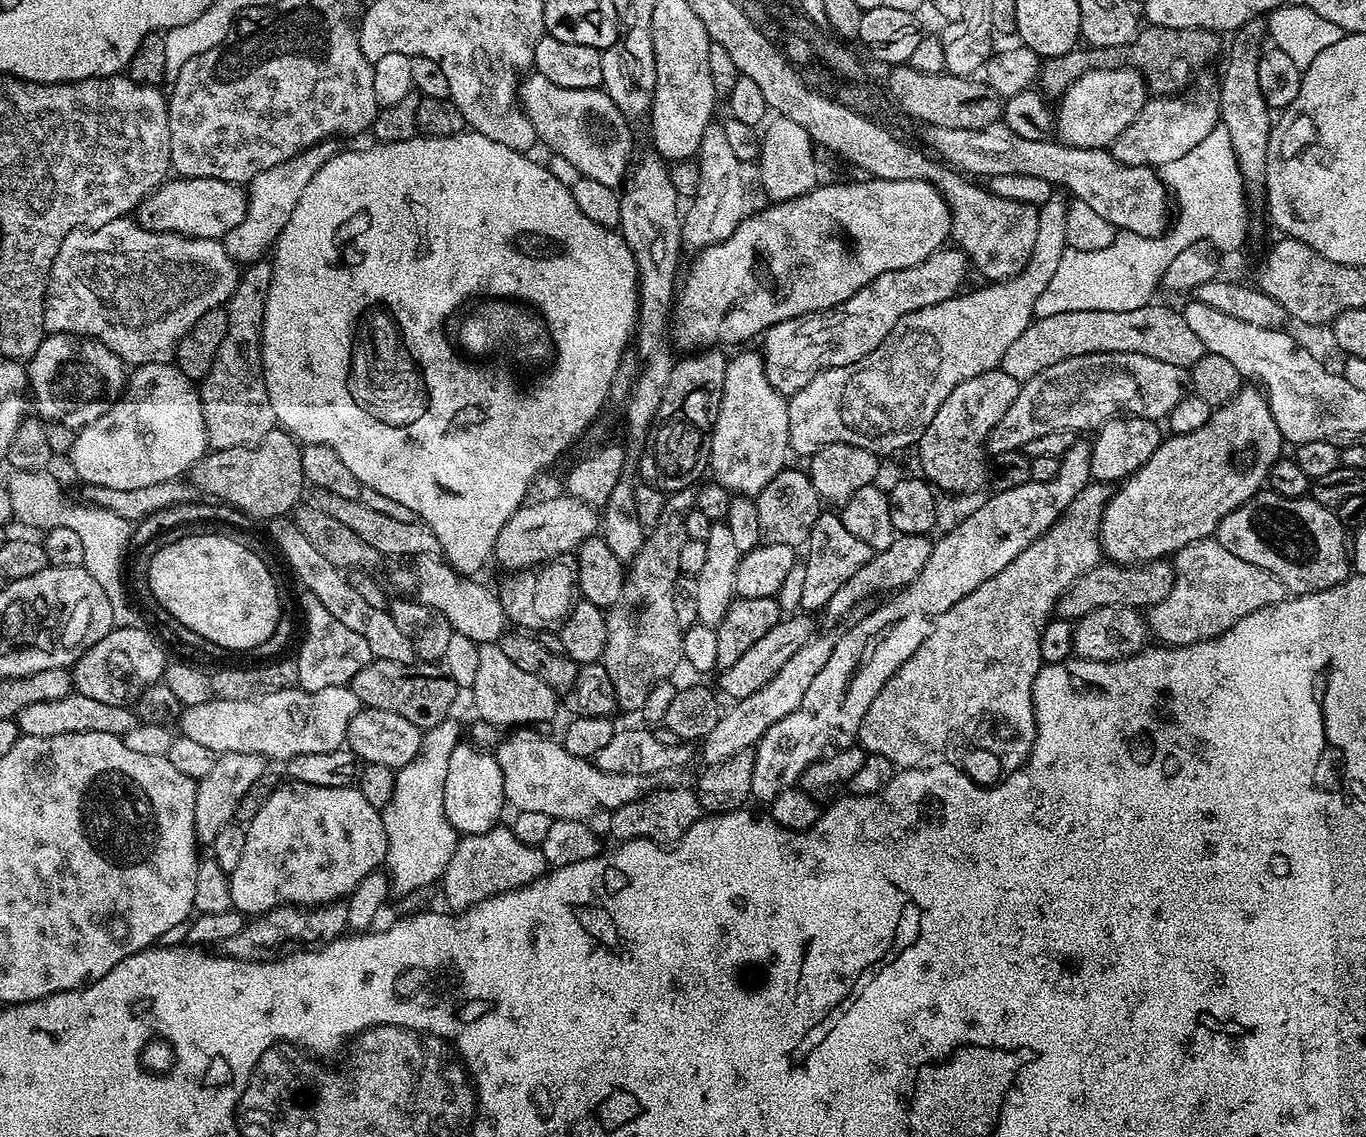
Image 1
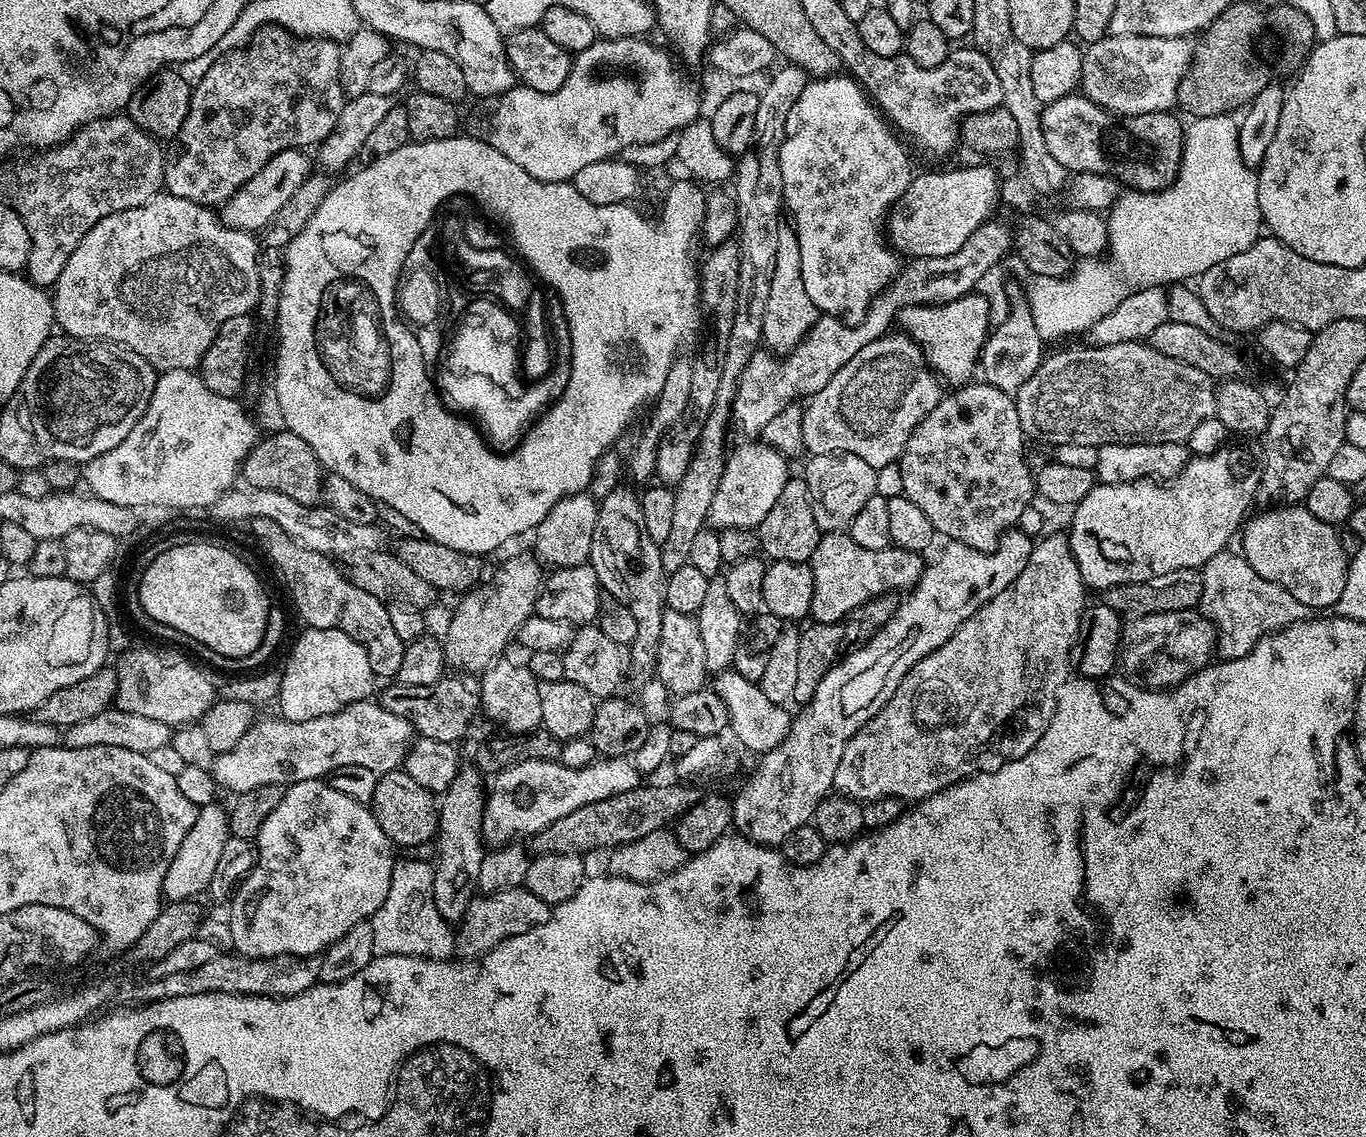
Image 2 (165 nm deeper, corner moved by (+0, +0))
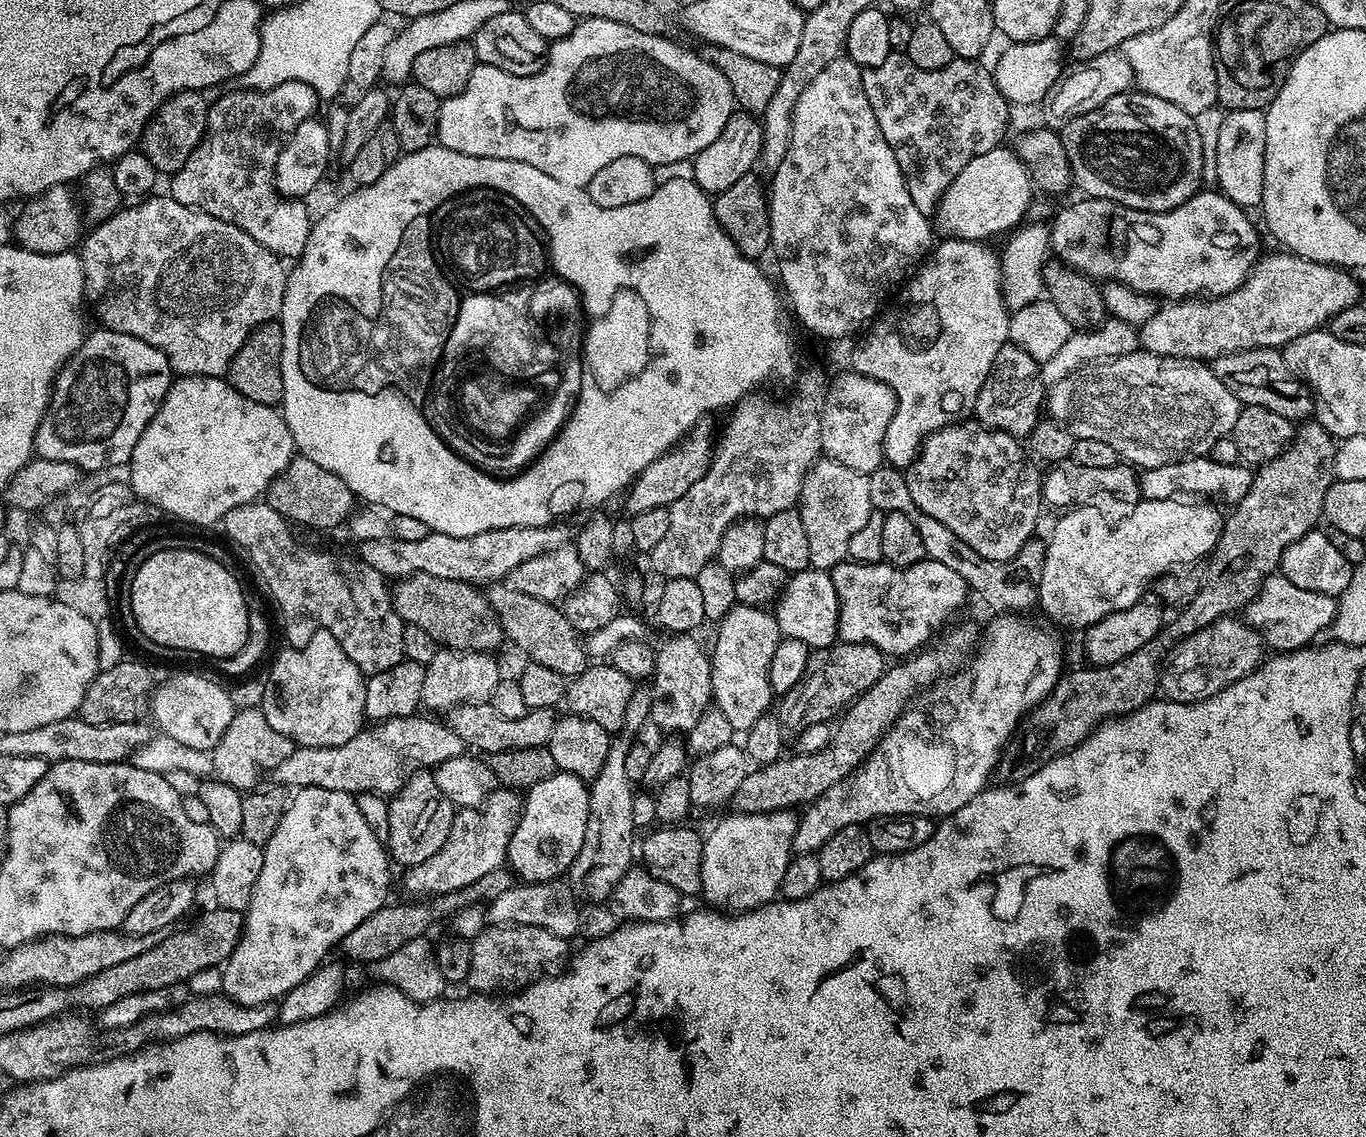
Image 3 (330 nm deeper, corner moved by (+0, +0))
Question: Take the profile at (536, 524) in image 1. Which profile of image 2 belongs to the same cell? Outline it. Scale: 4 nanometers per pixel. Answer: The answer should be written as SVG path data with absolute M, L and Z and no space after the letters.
M535 555L512 556L496 568L492 581L481 583L470 592L463 593L460 605L452 612L452 621L448 624L448 640L443 641L444 659L449 669L457 668L460 672L483 673L484 669L495 664L505 655L504 647L513 643L517 630L526 622L528 616L536 611L536 595L540 593L542 583L542 565Z

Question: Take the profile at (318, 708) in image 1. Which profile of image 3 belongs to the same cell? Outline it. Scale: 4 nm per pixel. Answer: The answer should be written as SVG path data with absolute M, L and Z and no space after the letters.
M421 714L406 717L390 717L379 722L369 723L361 727L360 733L338 746L322 746L321 748L297 747L283 765L282 771L288 776L296 776L296 788L325 788L351 794L395 794L404 785L405 779L417 770L432 770L436 765L446 762L456 755L452 752L452 736L455 727L439 724L436 720L427 720Z

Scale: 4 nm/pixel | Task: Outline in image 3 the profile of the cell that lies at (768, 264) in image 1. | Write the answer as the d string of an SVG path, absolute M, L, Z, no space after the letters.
M1001 146L986 154L978 154L978 158L968 162L966 170L962 170L962 174L956 176L956 180L950 184L946 194L942 194L934 213L935 231L944 238L981 242L987 241L989 239L987 236L996 236L999 232L1011 233L1024 220L1022 218L1032 204L1032 192L1034 193L1032 173L1011 147Z

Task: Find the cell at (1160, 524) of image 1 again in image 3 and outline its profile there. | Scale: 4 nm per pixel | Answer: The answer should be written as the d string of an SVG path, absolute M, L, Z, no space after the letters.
M1173 498L1171 500L1146 500L1141 499L1140 503L1131 509L1132 512L1125 520L1120 520L1111 528L1110 525L1104 524L1104 516L1099 512L1099 507L1085 506L1082 508L1073 508L1065 511L1064 516L1052 528L1052 537L1047 537L1046 547L1044 550L1044 565L1042 566L1042 574L1038 581L1038 608L1041 608L1050 619L1056 624L1065 624L1068 628L1080 628L1079 630L1087 630L1092 624L1097 624L1102 618L1106 618L1110 614L1114 614L1120 610L1126 610L1130 606L1141 603L1145 599L1144 591L1149 591L1150 585L1153 581L1159 579L1164 573L1179 569L1181 566L1192 566L1195 560L1200 560L1209 555L1212 549L1216 547L1218 538L1220 537L1220 530L1222 527L1222 515L1216 508L1207 508L1207 503L1204 502L1188 502L1192 504L1180 504L1179 499Z

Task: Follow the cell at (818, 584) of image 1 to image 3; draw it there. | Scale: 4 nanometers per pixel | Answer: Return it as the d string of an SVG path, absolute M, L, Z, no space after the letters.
M849 558L830 571L840 603L839 639L845 644L869 644L888 658L907 658L923 649L970 596L962 574L927 558L905 568L883 562L860 564Z

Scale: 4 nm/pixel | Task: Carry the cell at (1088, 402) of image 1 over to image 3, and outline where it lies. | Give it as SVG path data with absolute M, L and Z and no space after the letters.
M1137 350L1128 356L1105 360L1099 368L1100 376L1092 372L1096 370L1077 370L1066 379L1055 381L1051 385L1048 406L1046 402L1047 415L1057 422L1070 422L1077 440L1098 438L1098 442L1114 446L1121 461L1137 469L1147 470L1195 456L1208 456L1218 441L1229 439L1236 431L1242 411L1240 399L1212 373L1207 363Z

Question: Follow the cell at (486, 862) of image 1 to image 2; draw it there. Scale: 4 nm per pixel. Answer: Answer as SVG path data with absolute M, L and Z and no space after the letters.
M523 886L477 895L470 900L464 919L458 924L459 955L464 958L479 958L491 948L498 947L503 940L545 924L552 909L553 905L542 902L542 898L530 894Z

